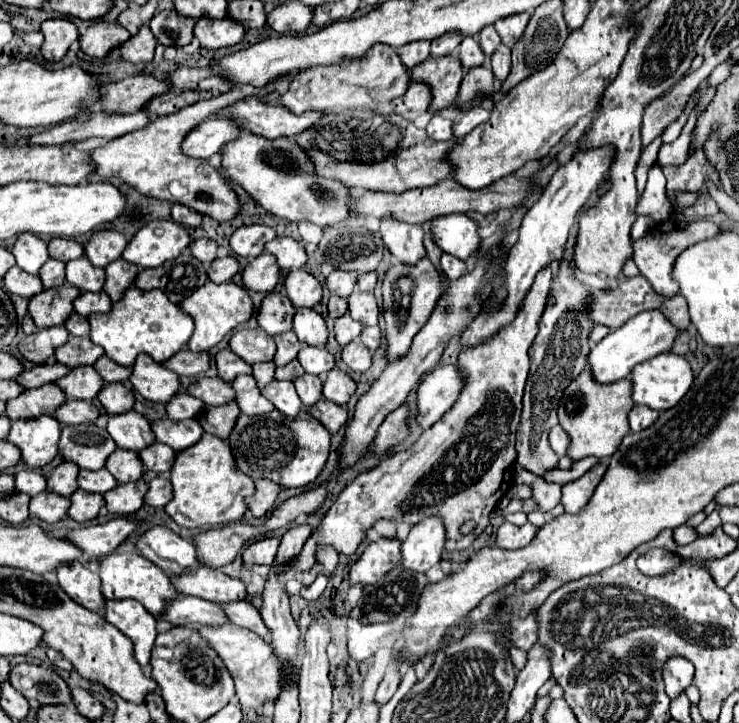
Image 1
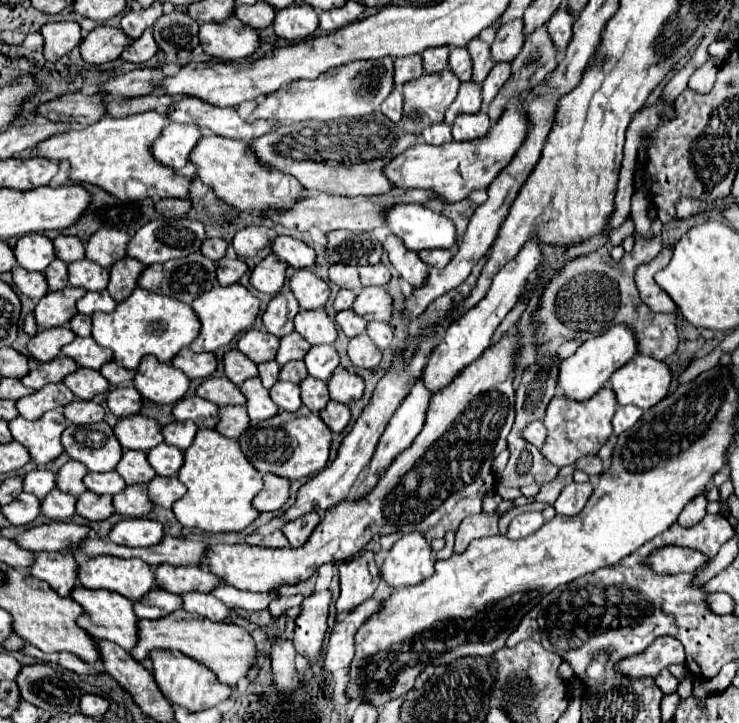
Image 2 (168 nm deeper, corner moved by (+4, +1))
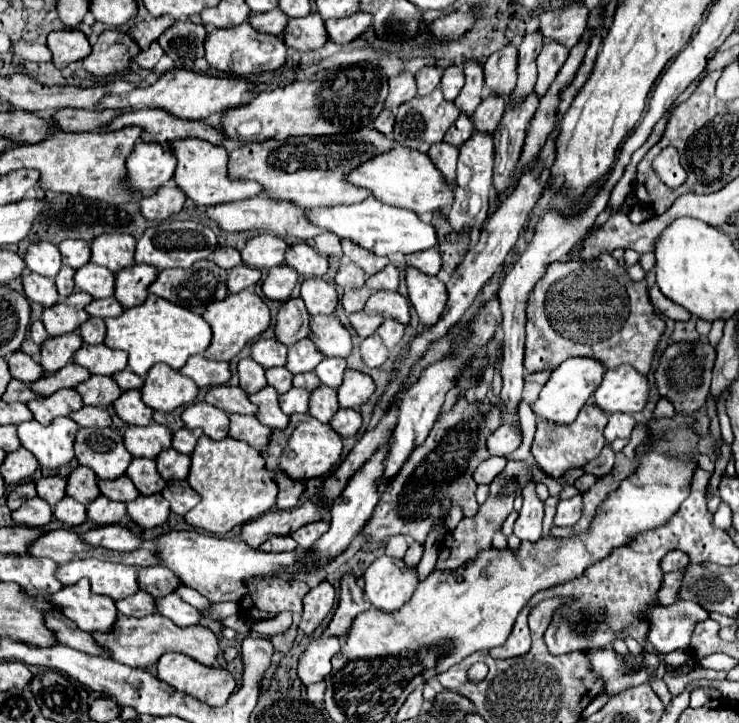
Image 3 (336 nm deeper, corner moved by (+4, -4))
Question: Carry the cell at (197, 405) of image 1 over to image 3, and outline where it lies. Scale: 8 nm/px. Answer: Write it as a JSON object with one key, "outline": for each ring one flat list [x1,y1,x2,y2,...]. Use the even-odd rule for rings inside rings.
{"outline":[[195,403,195,405,189,405,181,419,185,421,185,425,189,429,195,429,195,427,201,427,205,435,209,435,211,439,219,441,219,439,225,439,229,437,229,415,209,403]]}

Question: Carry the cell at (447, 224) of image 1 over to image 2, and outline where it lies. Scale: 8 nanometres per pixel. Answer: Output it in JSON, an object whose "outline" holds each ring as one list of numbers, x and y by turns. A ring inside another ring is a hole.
{"outline":[[421,204,395,206,387,214,389,230,403,240,409,250,447,248,457,244,455,224,441,212,435,212]]}

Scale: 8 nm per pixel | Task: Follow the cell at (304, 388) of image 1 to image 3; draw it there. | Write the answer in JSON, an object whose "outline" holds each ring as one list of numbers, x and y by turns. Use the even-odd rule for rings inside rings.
{"outline":[[321,385,319,391,311,393,311,407,309,413,319,419,321,423,329,423,331,417,339,411,339,401,337,401,337,391,331,387]]}

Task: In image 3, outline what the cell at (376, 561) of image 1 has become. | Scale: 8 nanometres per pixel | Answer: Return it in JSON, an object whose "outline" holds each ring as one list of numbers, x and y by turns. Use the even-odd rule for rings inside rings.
{"outline":[[343,575,339,605,337,605,337,611,335,611,333,619,331,619,331,623,327,625,327,633,333,635,333,637,347,635,355,615,367,611,369,607,371,605,363,599,363,591,357,585,357,581,351,575]]}

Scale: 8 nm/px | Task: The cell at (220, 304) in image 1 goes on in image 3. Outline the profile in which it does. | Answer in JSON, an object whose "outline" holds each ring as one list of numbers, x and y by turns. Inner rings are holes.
{"outline":[[245,289,241,293,227,295,227,299,223,299,223,303,213,303,211,307,207,307,207,311,203,313,203,319,213,329,211,347,203,353,203,357,213,359,213,361,231,361,233,357,237,357,241,353,241,349,247,343,257,339,269,327,271,313,269,313,269,307,265,305,265,301,257,293]]}

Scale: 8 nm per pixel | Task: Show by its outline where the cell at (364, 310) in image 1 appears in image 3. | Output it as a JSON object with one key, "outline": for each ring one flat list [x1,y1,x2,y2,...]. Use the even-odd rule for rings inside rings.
{"outline":[[375,291,365,305,365,313,391,317,401,323,409,323,409,319,411,319,409,301,407,301,407,297,399,295,397,291]]}

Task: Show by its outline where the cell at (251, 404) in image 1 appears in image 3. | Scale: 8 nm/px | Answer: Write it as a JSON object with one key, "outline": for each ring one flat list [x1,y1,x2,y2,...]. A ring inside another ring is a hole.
{"outline":[[265,387,255,395,249,395,251,403,255,403,259,407,257,419,271,427,271,429,285,429,289,425,289,415,285,415,279,407,279,395,273,387]]}

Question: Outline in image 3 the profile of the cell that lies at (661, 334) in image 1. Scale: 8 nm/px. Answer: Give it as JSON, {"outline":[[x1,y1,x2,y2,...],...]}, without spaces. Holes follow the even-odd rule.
{"outline":[[575,357,575,359,563,361,559,367,555,367,549,381,543,385,537,401,531,403,533,413,537,417,541,417,543,421,551,421,557,425,571,425,575,421,577,413,581,411,581,407,591,397,591,391,595,391,595,387,599,387,599,379,603,379,603,371,605,371,605,367,599,365,595,359]]}

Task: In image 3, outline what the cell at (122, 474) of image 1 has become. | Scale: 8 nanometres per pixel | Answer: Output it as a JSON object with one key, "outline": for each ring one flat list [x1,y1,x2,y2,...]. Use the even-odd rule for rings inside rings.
{"outline":[[133,459,131,467,127,469,127,477,135,483,141,495,159,493,167,485,165,479,159,475,153,459]]}

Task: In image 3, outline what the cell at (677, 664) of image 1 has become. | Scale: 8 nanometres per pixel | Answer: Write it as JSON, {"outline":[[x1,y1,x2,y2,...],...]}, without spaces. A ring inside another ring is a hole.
{"outline":[[677,601,665,607,651,607,649,641,657,647,659,655,671,653,681,647,689,647,689,631,709,617,695,601]]}

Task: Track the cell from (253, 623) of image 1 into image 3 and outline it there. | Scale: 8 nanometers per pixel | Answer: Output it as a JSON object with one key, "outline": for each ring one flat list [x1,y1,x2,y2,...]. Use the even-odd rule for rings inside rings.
{"outline":[[169,593,161,599,155,599,155,613,171,619,179,627,189,627,199,623,199,611,185,603,177,593]]}

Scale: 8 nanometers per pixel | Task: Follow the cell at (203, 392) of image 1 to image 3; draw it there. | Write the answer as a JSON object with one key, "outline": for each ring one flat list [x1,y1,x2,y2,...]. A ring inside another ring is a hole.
{"outline":[[229,385,211,387,205,401,223,409,225,413,241,413,241,415,257,413,257,407,249,401,249,395,241,387,229,387]]}

